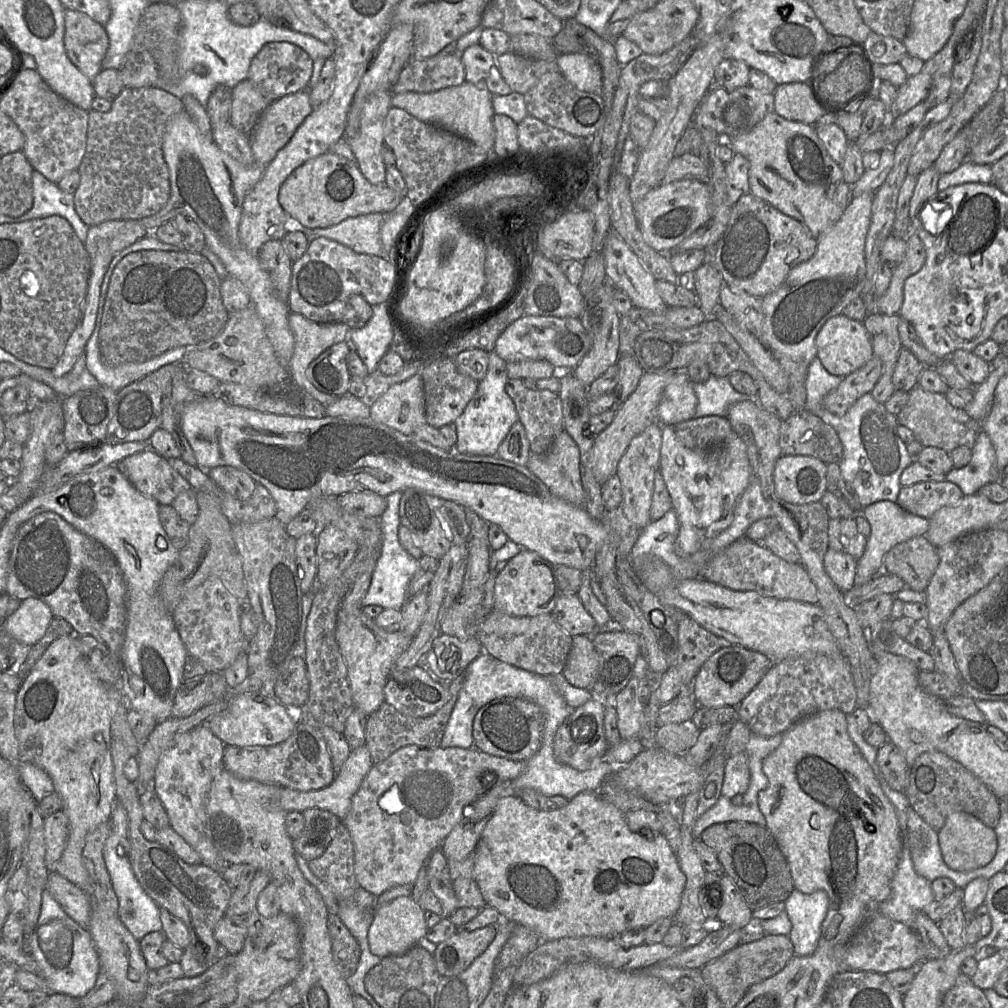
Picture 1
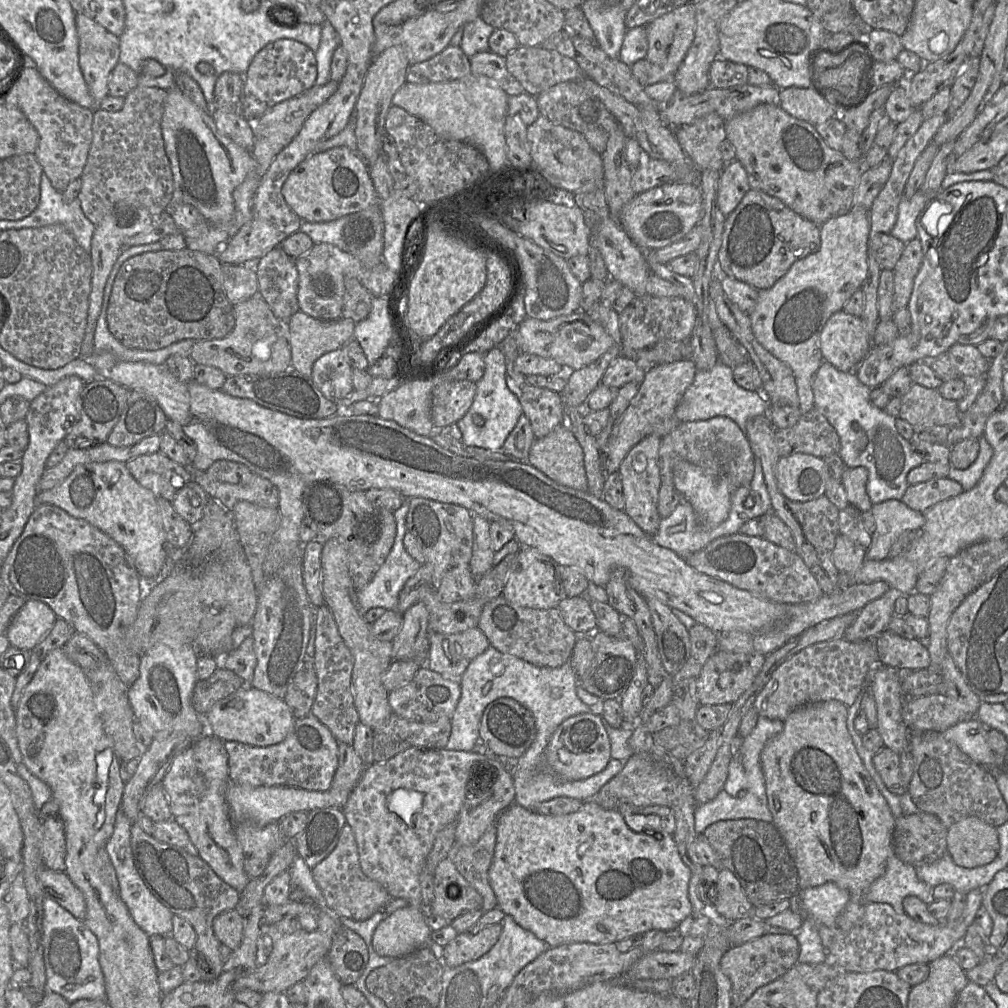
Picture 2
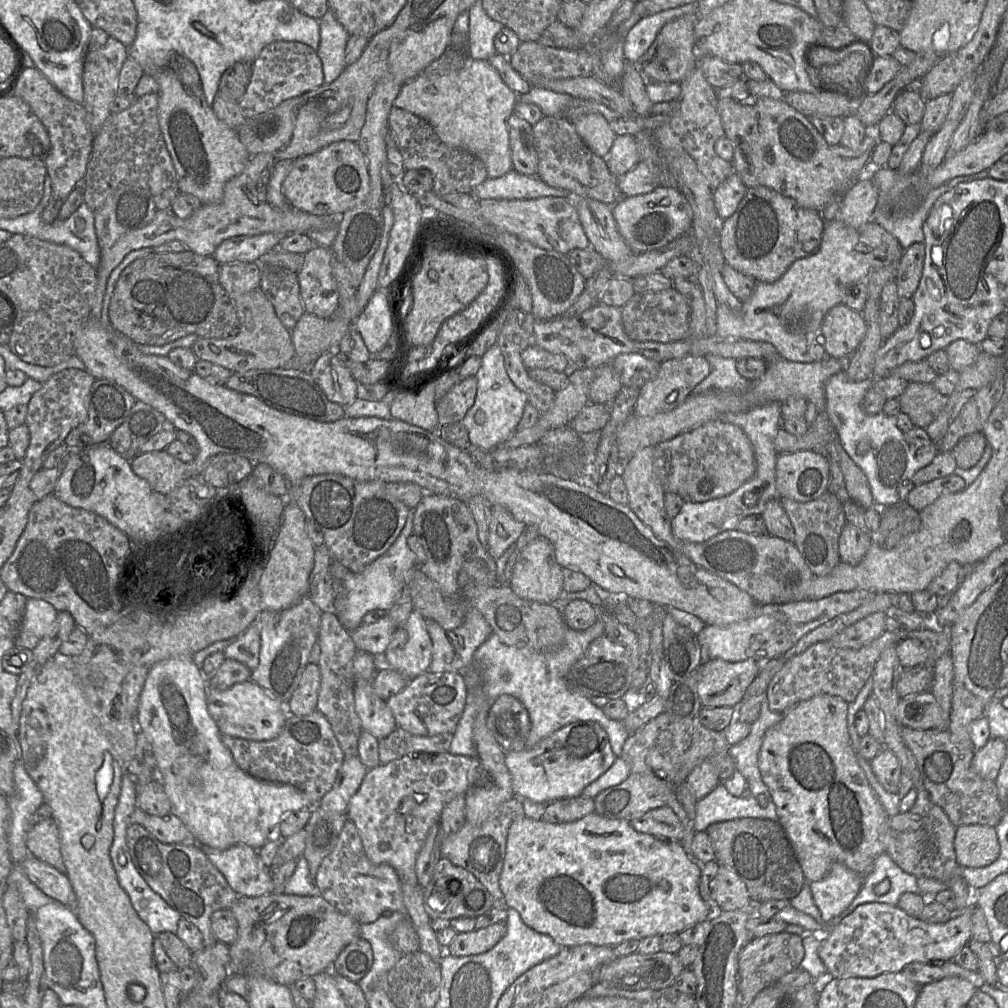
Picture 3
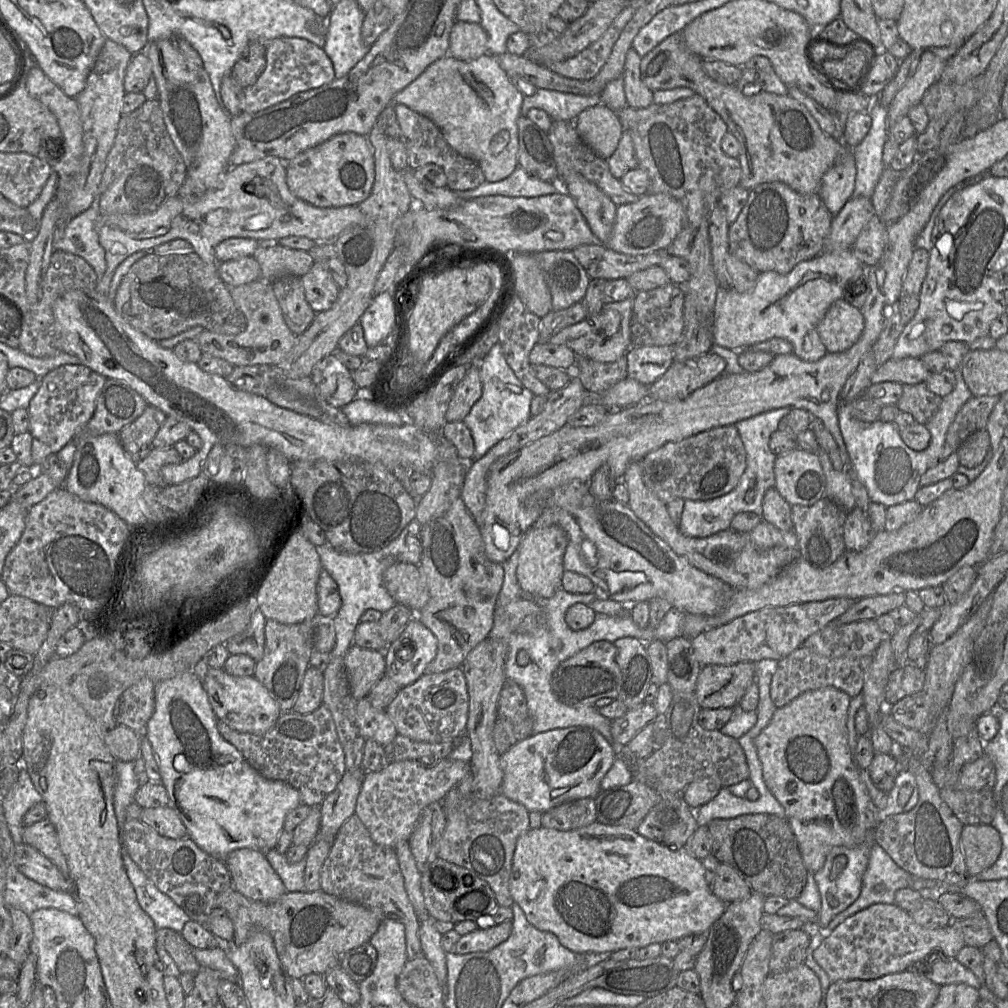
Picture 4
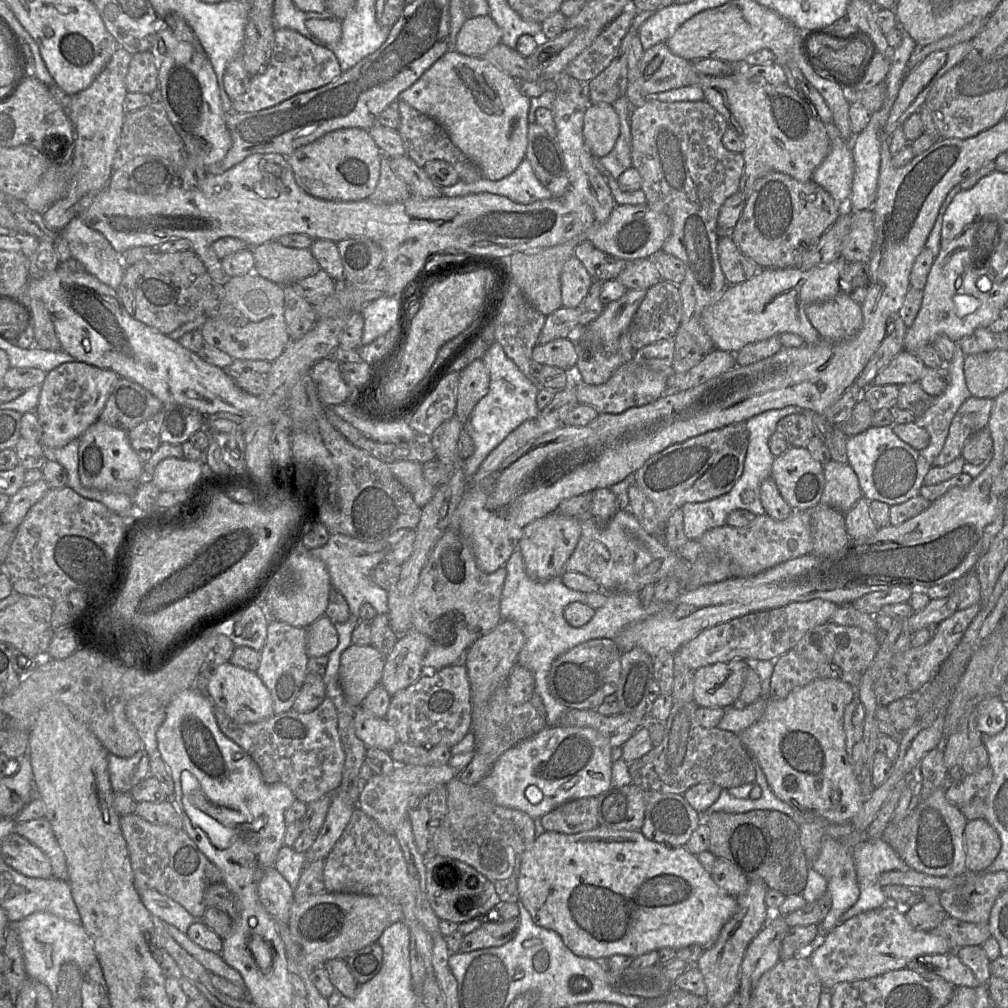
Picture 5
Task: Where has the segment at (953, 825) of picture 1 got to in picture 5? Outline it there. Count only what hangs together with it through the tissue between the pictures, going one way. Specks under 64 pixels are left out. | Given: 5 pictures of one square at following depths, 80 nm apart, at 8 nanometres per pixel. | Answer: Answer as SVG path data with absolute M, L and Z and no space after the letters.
M985 818L967 822L964 829L964 843L966 869L972 873L986 871L1001 849L998 832Z

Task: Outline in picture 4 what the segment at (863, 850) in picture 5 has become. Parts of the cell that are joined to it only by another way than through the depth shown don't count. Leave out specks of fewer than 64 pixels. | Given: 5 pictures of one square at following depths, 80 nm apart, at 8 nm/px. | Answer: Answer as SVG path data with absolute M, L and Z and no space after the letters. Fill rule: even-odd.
M874 843L870 848L859 897L848 908L836 915L827 927L820 927L820 931L824 937L827 937L848 917L873 904L894 904L896 891L912 888L913 880L914 877L911 874L898 866L879 844ZM879 883L886 886L884 893L875 892L874 887Z

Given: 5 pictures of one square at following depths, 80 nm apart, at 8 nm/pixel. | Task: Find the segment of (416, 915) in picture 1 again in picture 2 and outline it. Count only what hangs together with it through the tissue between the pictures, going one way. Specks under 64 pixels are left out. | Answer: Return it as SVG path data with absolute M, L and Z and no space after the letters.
M408 904L394 911L378 925L372 944L380 956L400 958L428 946L431 933L426 922L425 908Z

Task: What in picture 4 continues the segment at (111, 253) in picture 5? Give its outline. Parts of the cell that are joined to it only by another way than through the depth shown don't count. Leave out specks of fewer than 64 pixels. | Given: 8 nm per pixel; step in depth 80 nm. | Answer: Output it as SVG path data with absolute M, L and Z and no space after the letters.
M98 202L93 203L87 210L73 217L65 228L64 237L59 242L53 242L54 250L60 249L77 256L82 257L94 269L98 280L106 271L105 250L99 241L99 235L96 231L96 221L99 215Z

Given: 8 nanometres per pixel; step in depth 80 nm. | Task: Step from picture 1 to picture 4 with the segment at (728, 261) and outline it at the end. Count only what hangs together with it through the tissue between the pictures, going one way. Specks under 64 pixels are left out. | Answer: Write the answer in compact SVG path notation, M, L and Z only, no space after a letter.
M766 182L749 191L747 202L734 223L729 225L729 253L747 263L757 272L774 271L786 274L798 263L815 258L823 252L834 216L818 193L800 194L782 182Z

